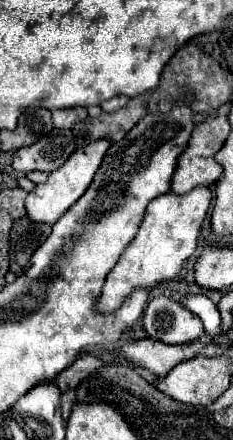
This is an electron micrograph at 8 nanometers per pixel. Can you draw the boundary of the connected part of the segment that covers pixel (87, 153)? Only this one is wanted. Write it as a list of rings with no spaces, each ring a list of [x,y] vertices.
[[[99,139],[99,141],[89,143],[87,147],[77,149],[77,151],[67,159],[67,163],[65,163],[63,167],[55,169],[55,171],[49,175],[47,183],[35,185],[35,189],[33,189],[33,191],[27,195],[27,199],[25,199],[27,217],[29,217],[31,221],[39,221],[39,223],[53,225],[53,223],[85,193],[85,189],[89,187],[89,183],[91,183],[95,171],[99,169],[99,165],[101,165],[101,161],[103,161],[103,155],[105,155],[105,151],[109,149],[109,145],[111,145],[109,141]]]

